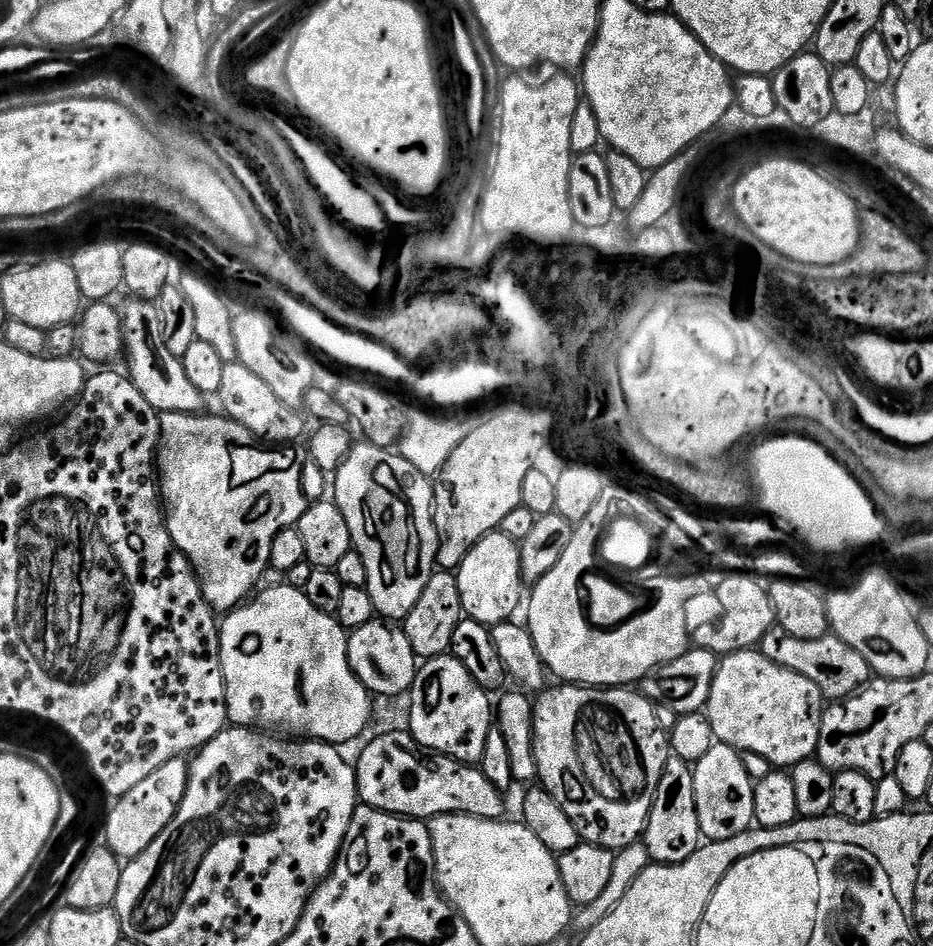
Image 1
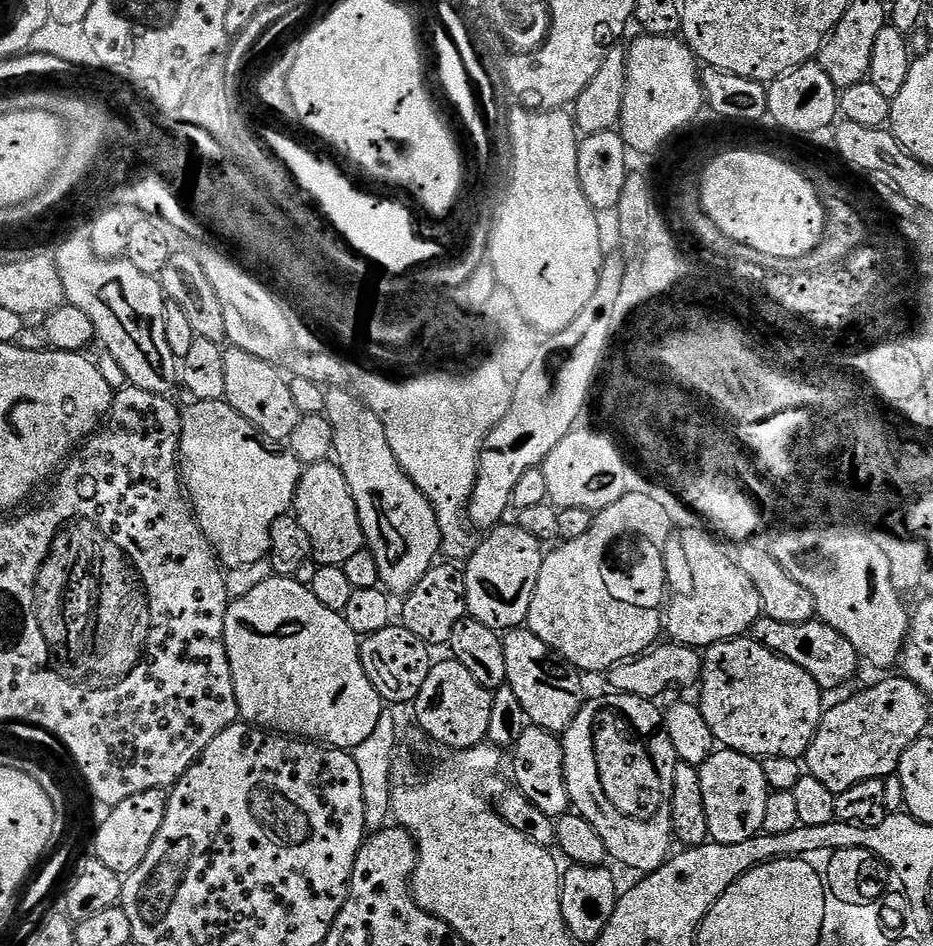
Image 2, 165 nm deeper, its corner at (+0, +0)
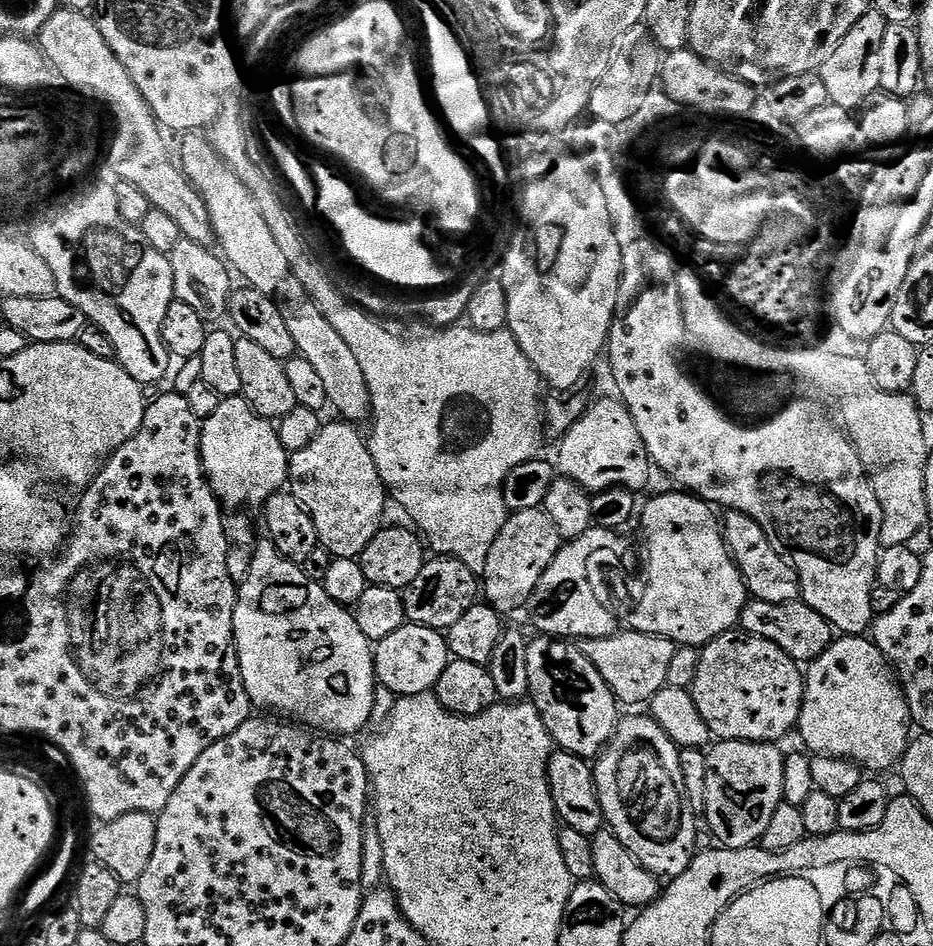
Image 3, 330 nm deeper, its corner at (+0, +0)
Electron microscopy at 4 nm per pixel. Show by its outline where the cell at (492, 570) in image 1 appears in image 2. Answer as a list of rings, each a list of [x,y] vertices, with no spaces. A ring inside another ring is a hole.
[[[501,522],[487,533],[488,536],[479,541],[474,554],[463,565],[464,585],[466,586],[466,602],[468,603],[468,616],[482,622],[482,626],[490,626],[501,634],[510,628],[521,627],[528,619],[530,598],[534,598],[534,586],[538,586],[538,574],[542,574],[542,562],[546,552],[542,542],[534,538],[526,530],[522,530],[515,522]]]

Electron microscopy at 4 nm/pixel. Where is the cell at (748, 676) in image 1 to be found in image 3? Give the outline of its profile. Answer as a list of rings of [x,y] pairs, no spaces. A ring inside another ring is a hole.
[[[733,630],[714,638],[700,649],[698,675],[690,691],[694,706],[698,706],[698,714],[702,714],[717,741],[749,740],[755,744],[770,744],[780,742],[791,728],[793,731],[799,725],[804,701],[804,678],[801,665],[790,658],[786,650],[778,650],[778,646],[774,646],[774,642],[766,642],[766,638]]]

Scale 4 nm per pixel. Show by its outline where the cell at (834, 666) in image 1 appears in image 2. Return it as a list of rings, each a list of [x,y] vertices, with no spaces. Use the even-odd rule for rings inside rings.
[[[761,615],[750,629],[751,639],[759,644],[765,644],[771,652],[777,652],[782,658],[794,662],[794,666],[802,666],[814,682],[818,682],[821,690],[828,688],[840,688],[856,672],[856,667],[862,664],[860,655],[834,630],[834,626],[825,624],[819,618],[813,618],[801,624],[783,624],[774,622],[769,616]]]

